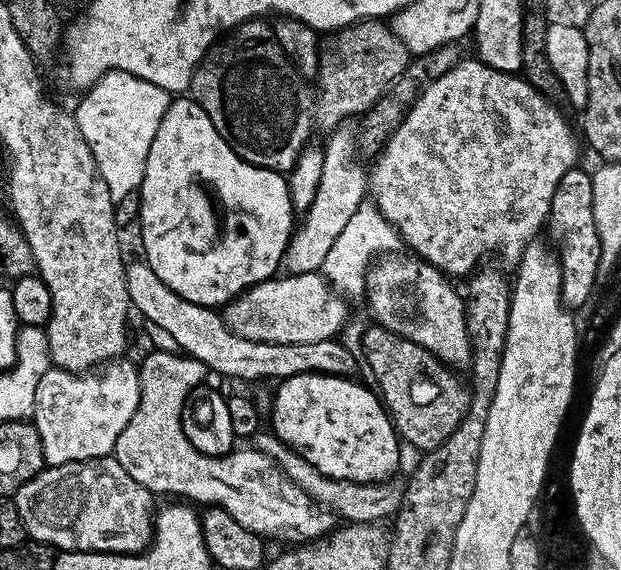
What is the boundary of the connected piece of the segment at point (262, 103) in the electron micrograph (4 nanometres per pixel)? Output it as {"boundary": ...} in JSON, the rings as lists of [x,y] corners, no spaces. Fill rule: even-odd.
{"boundary":[[[255,19],[252,21],[245,21],[242,25],[237,25],[236,28],[229,30],[213,45],[206,53],[205,59],[200,62],[197,69],[192,75],[192,83],[188,90],[189,96],[202,108],[208,115],[208,119],[212,119],[212,127],[216,127],[216,131],[220,131],[220,135],[228,143],[228,147],[232,147],[232,151],[236,151],[236,155],[240,155],[240,159],[244,159],[253,165],[259,165],[265,169],[271,169],[277,173],[286,175],[289,174],[290,168],[296,163],[296,159],[300,155],[303,147],[311,144],[314,133],[314,128],[326,129],[325,131],[333,131],[346,121],[349,117],[356,115],[356,117],[364,115],[374,106],[376,99],[380,99],[380,95],[384,95],[384,91],[388,91],[388,87],[392,87],[392,83],[396,83],[396,79],[400,79],[400,75],[410,66],[412,55],[404,47],[404,43],[400,43],[398,36],[393,33],[389,24],[382,19],[371,19],[368,21],[357,21],[354,25],[346,25],[342,29],[331,32],[330,37],[321,42],[320,52],[318,54],[318,76],[316,84],[318,84],[318,94],[315,95],[309,89],[307,82],[298,74],[298,70],[294,68],[294,64],[288,59],[288,55],[284,55],[284,51],[280,47],[280,43],[274,34],[274,26],[269,20]]]}

